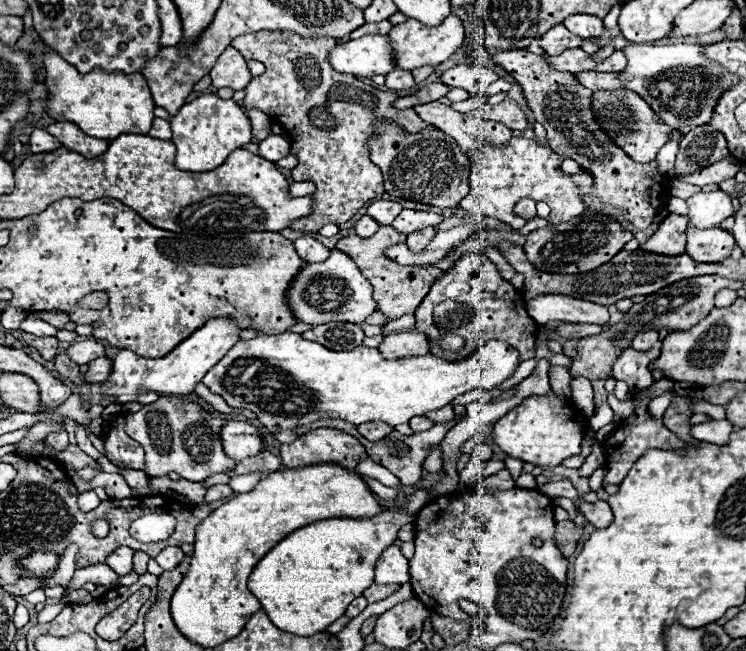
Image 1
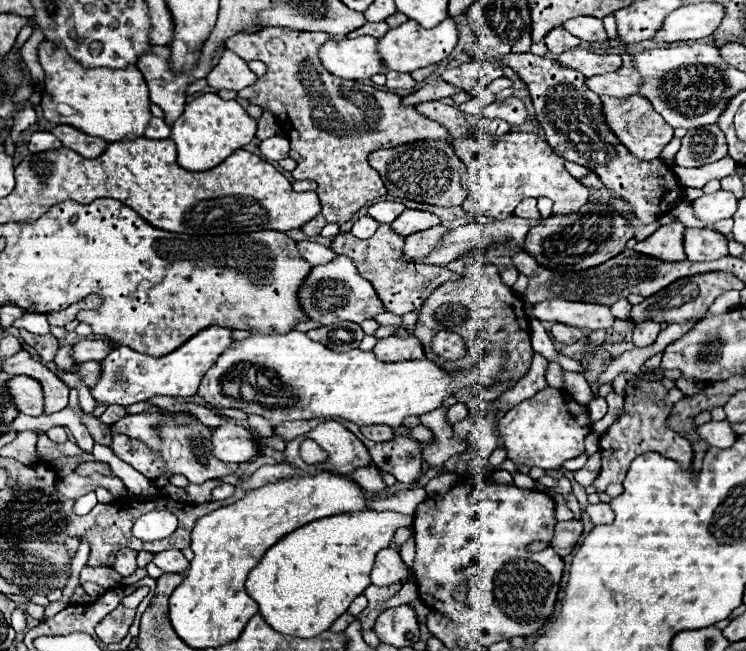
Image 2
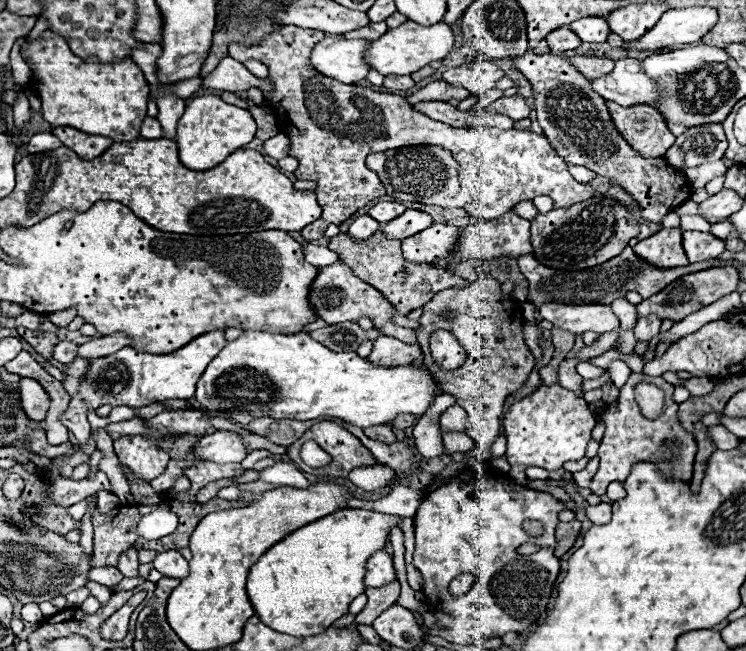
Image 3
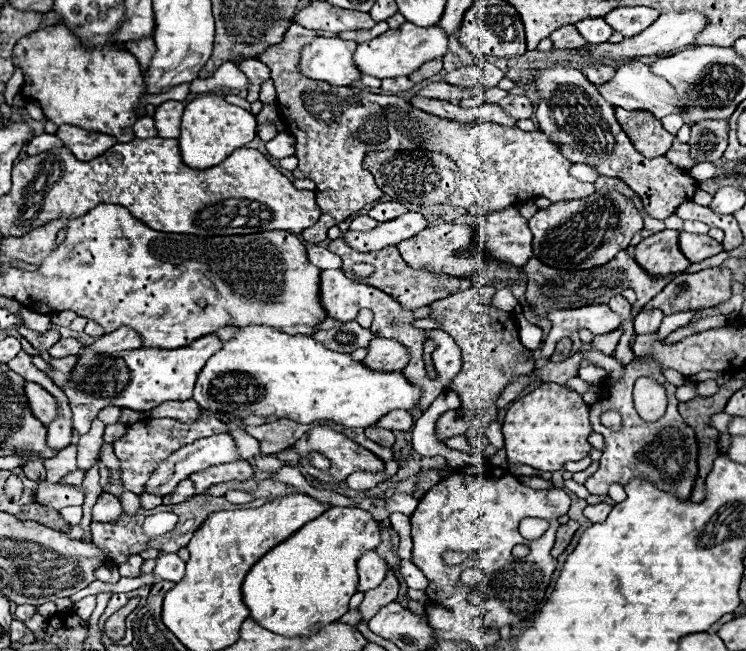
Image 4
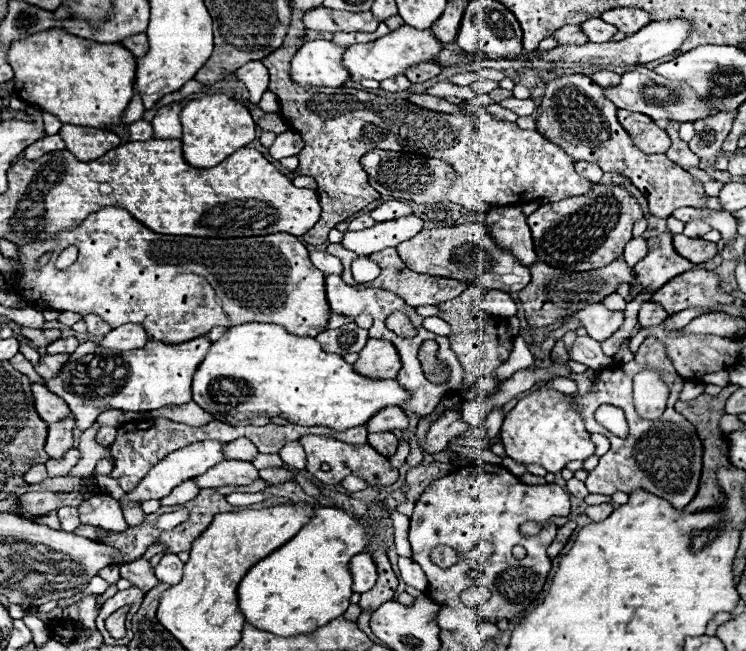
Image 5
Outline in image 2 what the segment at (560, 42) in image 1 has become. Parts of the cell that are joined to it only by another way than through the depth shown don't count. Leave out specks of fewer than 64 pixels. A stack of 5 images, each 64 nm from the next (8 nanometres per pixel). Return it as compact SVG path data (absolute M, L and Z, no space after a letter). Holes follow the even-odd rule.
M554 28L546 34L544 38L544 44L546 48L552 52L552 54L562 54L566 50L572 50L580 44L580 40L576 36L572 36L570 32L566 32L564 28Z

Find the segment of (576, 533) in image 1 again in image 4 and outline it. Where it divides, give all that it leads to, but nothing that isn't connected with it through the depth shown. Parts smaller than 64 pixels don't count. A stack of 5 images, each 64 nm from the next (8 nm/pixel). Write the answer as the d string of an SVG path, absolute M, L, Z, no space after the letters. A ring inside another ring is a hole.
M570 520L568 524L562 524L562 526L558 528L558 532L556 532L556 544L554 544L554 548L552 548L552 556L554 556L554 558L558 558L558 556L568 548L568 544L570 544L570 540L574 538L576 530L578 530L578 522L574 522L574 520Z

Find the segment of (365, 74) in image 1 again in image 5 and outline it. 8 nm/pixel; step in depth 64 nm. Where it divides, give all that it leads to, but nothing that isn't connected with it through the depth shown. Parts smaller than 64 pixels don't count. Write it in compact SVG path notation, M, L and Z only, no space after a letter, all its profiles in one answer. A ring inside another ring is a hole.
M310 40L306 42L292 60L294 82L306 86L330 86L338 88L350 80L344 68L344 52L348 46L334 44L332 40Z

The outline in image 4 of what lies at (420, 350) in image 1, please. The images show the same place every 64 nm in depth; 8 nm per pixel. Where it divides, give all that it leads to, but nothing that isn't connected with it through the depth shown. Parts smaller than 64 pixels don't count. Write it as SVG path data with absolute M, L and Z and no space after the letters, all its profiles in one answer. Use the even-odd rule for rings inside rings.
M374 338L368 346L368 356L362 360L368 368L374 370L402 370L410 362L410 352L400 342L392 338Z

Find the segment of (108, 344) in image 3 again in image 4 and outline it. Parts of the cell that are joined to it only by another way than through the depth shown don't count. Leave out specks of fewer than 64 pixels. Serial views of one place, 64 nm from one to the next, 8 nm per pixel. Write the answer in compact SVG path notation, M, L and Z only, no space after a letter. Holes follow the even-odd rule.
M118 328L110 334L104 334L94 344L88 344L86 348L92 352L118 352L118 350L134 350L140 348L142 340L140 336L130 328Z

